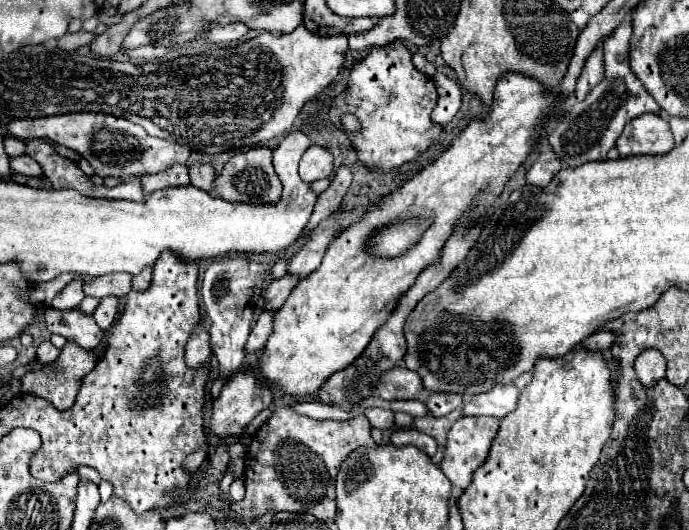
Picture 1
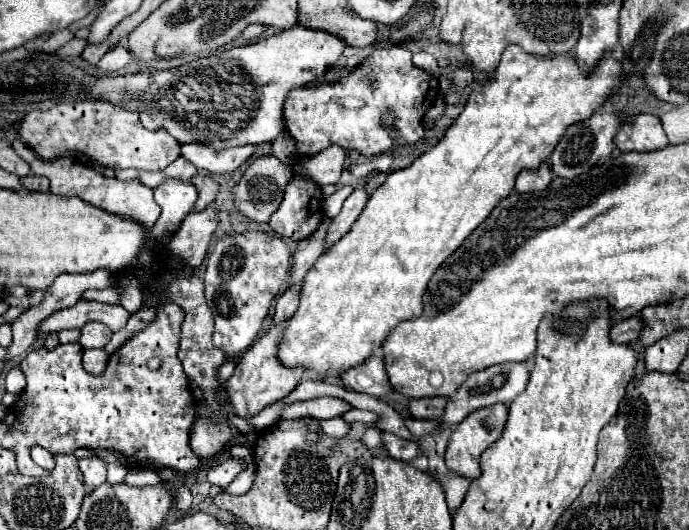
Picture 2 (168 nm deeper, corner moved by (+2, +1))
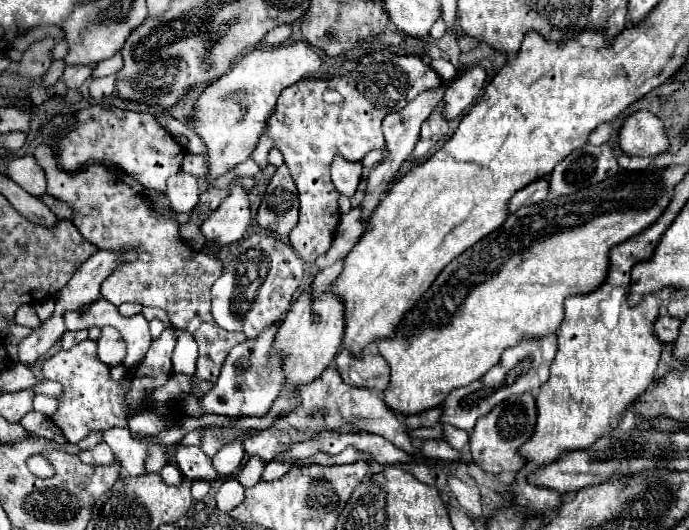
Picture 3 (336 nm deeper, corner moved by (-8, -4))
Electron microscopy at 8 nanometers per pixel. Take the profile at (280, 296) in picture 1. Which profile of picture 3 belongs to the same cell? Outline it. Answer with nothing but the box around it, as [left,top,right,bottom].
[316,207,368,269]

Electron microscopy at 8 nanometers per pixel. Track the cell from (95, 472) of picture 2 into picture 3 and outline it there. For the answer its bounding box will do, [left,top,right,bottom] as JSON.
[78,441,114,465]

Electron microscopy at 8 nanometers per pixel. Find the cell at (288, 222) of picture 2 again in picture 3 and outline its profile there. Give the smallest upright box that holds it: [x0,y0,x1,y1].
[250,51,442,263]

